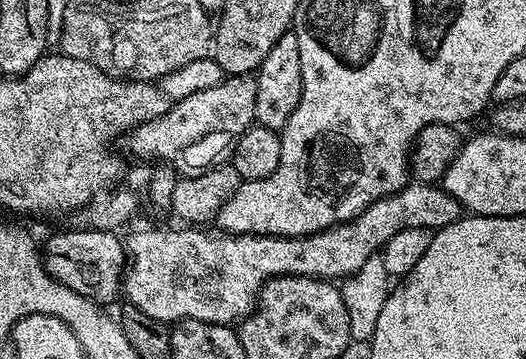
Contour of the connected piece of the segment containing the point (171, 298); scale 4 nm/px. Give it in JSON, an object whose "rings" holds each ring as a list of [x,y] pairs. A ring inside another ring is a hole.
{"rings":[[[409,181],[398,192],[382,200],[372,202],[356,218],[339,222],[321,234],[307,234],[301,238],[279,238],[276,234],[207,234],[204,228],[180,228],[184,230],[136,230],[124,242],[126,269],[124,271],[123,297],[138,307],[146,316],[165,324],[182,320],[202,320],[210,324],[239,323],[252,313],[260,296],[260,287],[271,278],[323,278],[345,280],[370,260],[372,254],[383,251],[384,246],[398,232],[406,228],[426,228],[433,232],[454,224],[462,217],[462,207],[454,196],[444,191],[443,185],[431,182]],[[172,278],[196,278],[187,286],[184,282],[172,282]]]}

